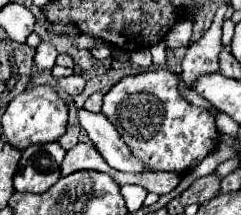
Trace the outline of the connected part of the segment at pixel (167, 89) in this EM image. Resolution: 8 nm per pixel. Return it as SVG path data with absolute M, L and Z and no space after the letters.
M159 68L123 78L105 94L103 114L121 134L131 152L157 172L165 170L183 174L219 144L215 118L205 108L197 108L181 96L179 78L171 70Z

